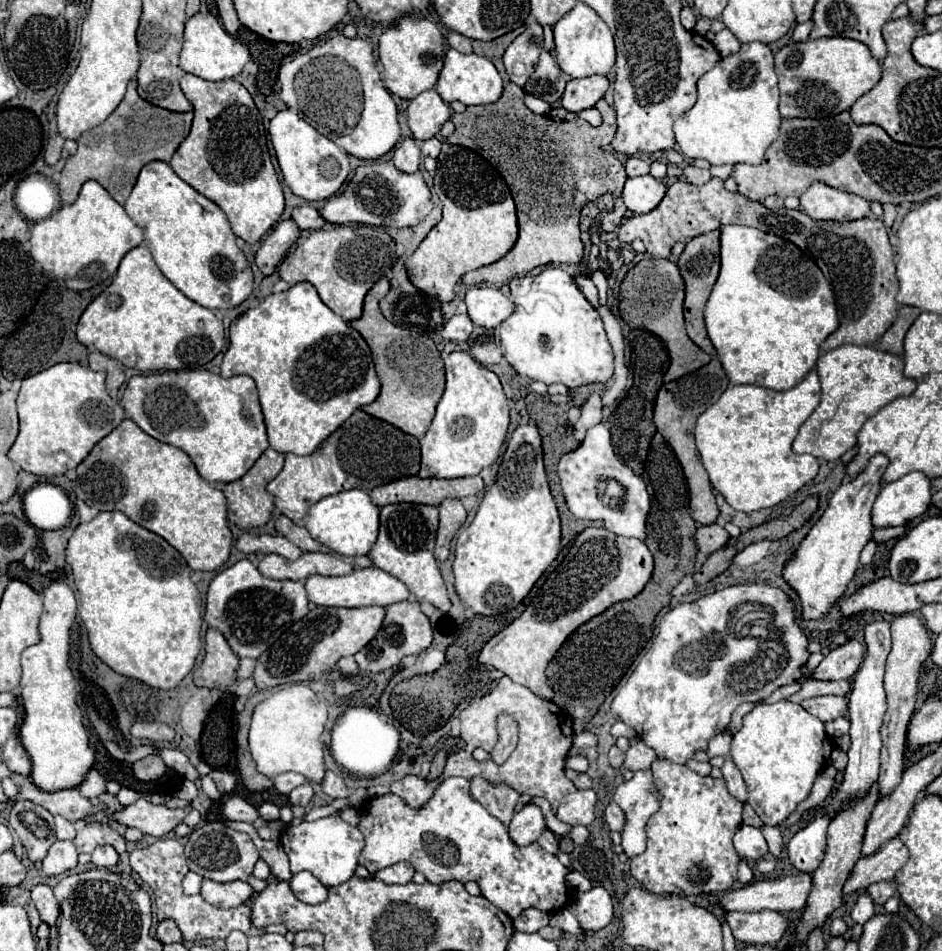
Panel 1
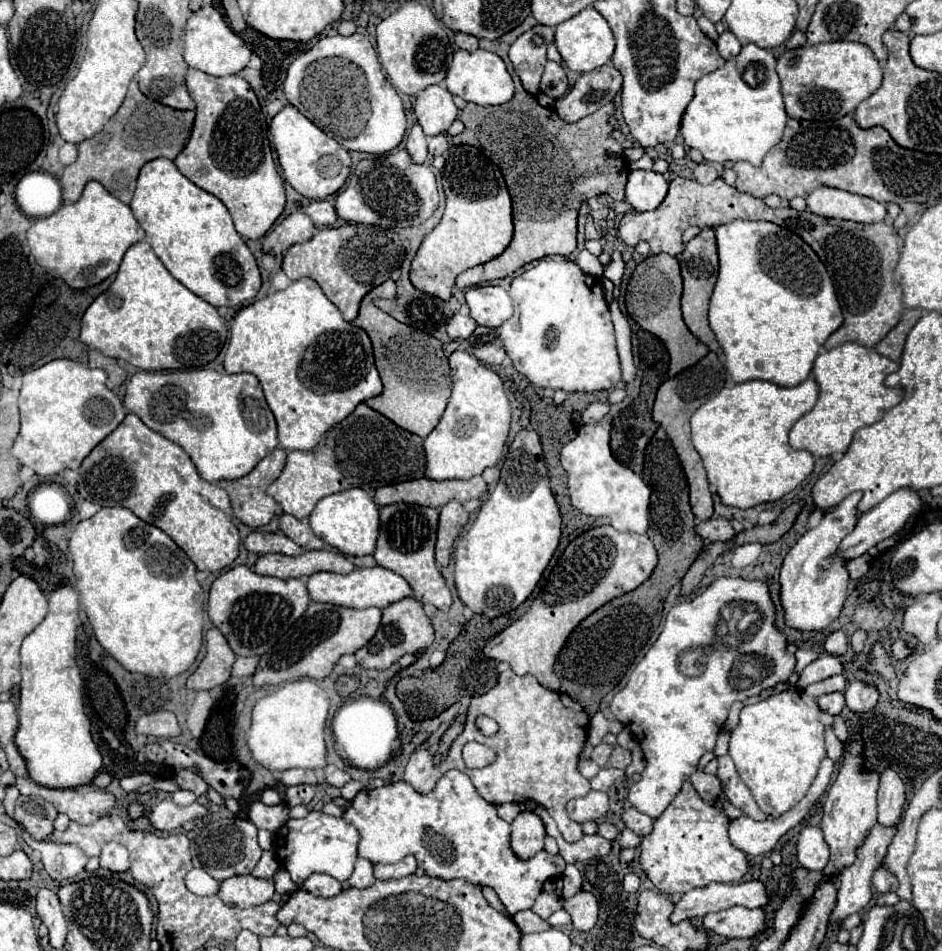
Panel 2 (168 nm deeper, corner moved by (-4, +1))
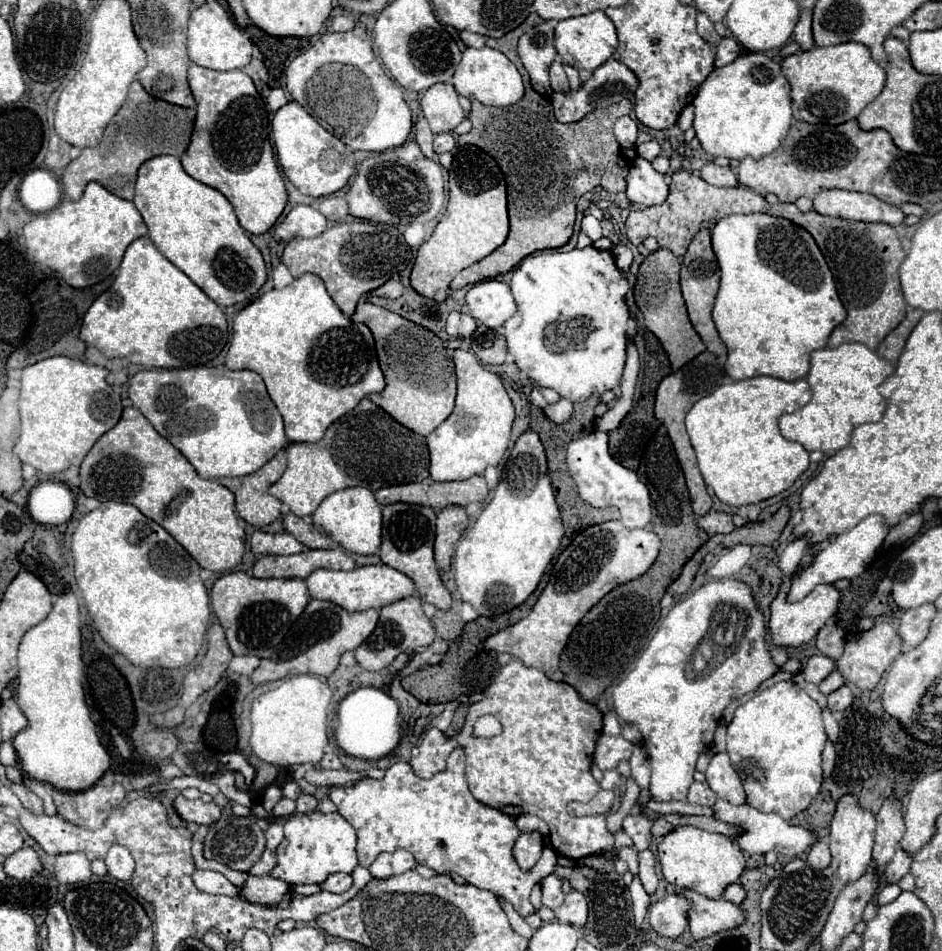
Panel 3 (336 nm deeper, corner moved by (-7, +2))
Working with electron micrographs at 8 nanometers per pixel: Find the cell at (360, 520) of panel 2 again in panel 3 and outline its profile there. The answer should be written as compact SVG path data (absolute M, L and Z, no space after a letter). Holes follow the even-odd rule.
M366 487L342 489L328 495L312 515L314 527L328 535L332 541L340 543L346 551L358 555L372 555L380 549L382 535L382 505L374 499L374 493Z

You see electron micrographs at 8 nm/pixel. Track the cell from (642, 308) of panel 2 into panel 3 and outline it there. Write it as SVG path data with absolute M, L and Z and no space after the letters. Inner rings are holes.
M658 249L642 261L638 281L634 287L634 299L646 319L646 329L650 329L660 339L674 371L690 363L706 349L706 345L688 321L688 313L680 293L680 259L672 251Z

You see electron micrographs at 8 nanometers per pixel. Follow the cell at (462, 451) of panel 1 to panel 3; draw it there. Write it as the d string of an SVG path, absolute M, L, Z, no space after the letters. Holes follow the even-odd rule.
M456 349L454 365L458 375L458 395L454 413L426 437L430 477L434 481L460 481L470 479L472 475L480 475L488 465L498 465L504 460L509 450L506 452L514 421L514 405L500 377L486 369L472 351Z

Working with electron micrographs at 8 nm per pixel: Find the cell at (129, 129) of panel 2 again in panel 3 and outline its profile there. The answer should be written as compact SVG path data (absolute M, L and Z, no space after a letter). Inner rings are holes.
M136 75L136 79L128 87L124 105L116 113L116 117L110 119L110 125L106 127L100 145L84 149L82 155L64 169L64 173L60 177L64 197L76 201L82 197L82 191L90 181L98 181L110 193L130 201L134 197L136 171L140 169L140 165L144 161L148 161L156 155L180 157L188 149L192 127L194 127L194 117L196 117L196 109L184 109L184 107L166 103L162 99L154 99L152 95L148 95L142 89L142 84ZM128 125L130 125L130 131L126 129ZM108 139L110 139L110 143L108 143ZM108 145L112 149L110 153L106 153Z

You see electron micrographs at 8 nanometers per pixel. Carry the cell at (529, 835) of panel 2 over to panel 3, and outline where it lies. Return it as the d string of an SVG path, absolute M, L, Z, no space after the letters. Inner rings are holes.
M538 831L522 833L514 845L514 859L522 869L530 869L542 855L542 835Z

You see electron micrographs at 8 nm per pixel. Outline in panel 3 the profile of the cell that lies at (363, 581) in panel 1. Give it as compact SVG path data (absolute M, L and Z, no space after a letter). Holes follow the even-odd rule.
M368 565L368 567L356 567L352 571L332 571L332 569L316 569L306 579L310 597L332 601L340 605L346 611L366 611L366 609L382 609L394 601L400 601L404 597L414 595L414 583L400 571L388 567L388 565Z

